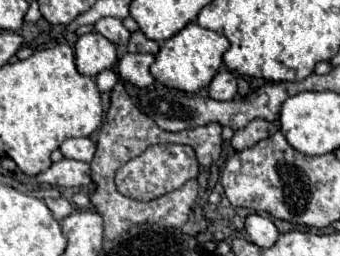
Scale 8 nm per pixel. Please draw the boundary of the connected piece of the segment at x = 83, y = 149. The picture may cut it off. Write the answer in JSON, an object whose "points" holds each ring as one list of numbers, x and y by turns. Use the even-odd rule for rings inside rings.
{"points":[[80,137,80,139,66,139,60,145,60,151,64,157,68,159,76,159,76,161,90,161,94,157,94,143,88,137]]}

